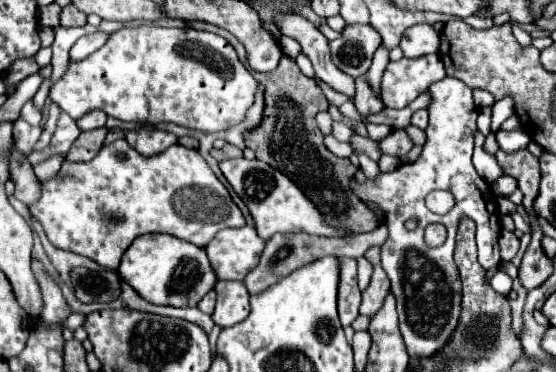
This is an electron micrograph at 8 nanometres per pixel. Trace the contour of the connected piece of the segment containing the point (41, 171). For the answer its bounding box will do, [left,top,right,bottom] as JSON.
[34,156,64,182]

